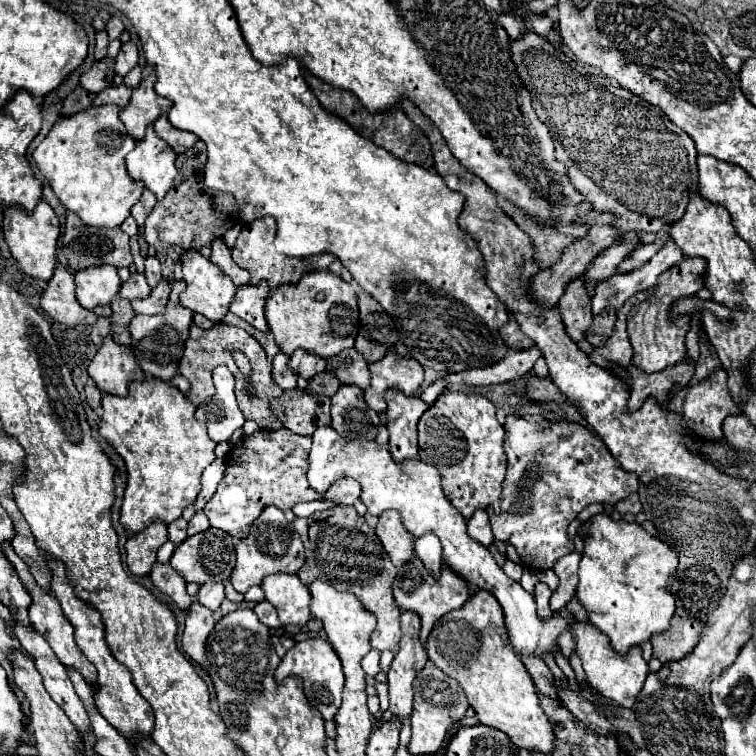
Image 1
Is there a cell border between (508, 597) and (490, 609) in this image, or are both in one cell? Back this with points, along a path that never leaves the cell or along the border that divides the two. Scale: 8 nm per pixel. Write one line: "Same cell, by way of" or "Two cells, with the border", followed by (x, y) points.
Two cells, with the border (471, 593), (486, 590), (486, 592), (490, 592), (490, 594), (496, 597), (504, 611), (504, 620), (511, 647), (514, 647), (516, 654), (522, 658)

